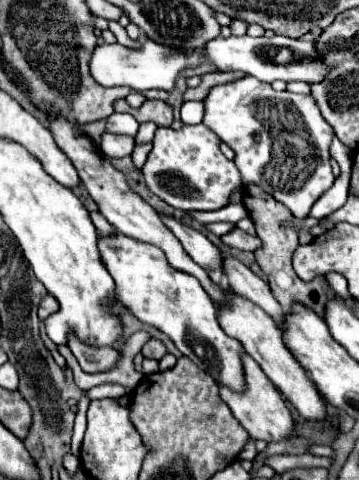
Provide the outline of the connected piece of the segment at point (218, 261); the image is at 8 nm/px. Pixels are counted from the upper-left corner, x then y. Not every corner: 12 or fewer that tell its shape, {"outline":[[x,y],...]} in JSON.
{"outline":[[168,216],[164,224],[196,264],[222,270],[222,250],[202,232]]}

